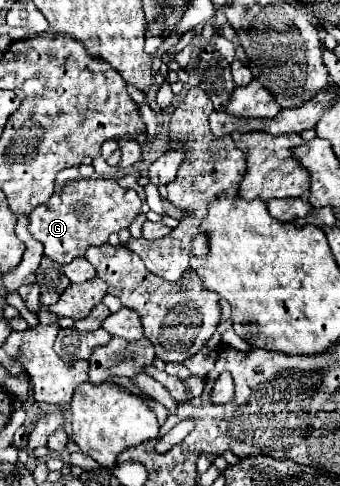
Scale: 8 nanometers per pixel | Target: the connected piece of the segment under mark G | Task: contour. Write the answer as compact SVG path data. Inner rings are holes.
M112 179L68 181L50 197L48 203L30 213L30 233L44 245L46 257L64 265L76 257L84 257L88 247L106 243L110 233L118 233L128 227L140 213L140 207L142 201L138 193L132 189L122 189Z

